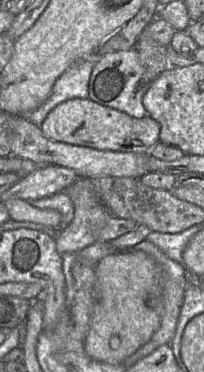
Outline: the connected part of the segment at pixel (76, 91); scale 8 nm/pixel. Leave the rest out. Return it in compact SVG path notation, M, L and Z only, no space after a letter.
M80 59L74 62L57 78L46 101L24 116L40 128L48 113L60 103L75 98L88 98L89 78L94 64L94 59Z

